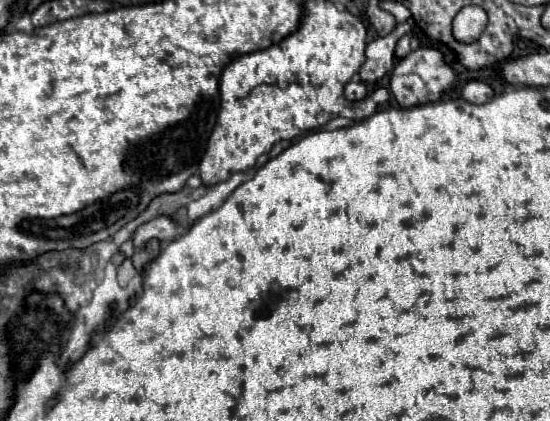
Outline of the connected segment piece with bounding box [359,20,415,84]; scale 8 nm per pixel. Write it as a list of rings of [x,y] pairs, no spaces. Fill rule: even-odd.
[[[407,20],[403,24],[397,24],[397,28],[389,34],[389,36],[383,36],[383,38],[377,38],[373,40],[371,44],[367,44],[367,50],[365,50],[365,64],[361,66],[359,70],[359,76],[363,82],[377,82],[381,80],[385,74],[391,72],[393,68],[393,54],[395,54],[395,44],[401,36],[405,36],[409,30],[411,30],[413,20]]]

